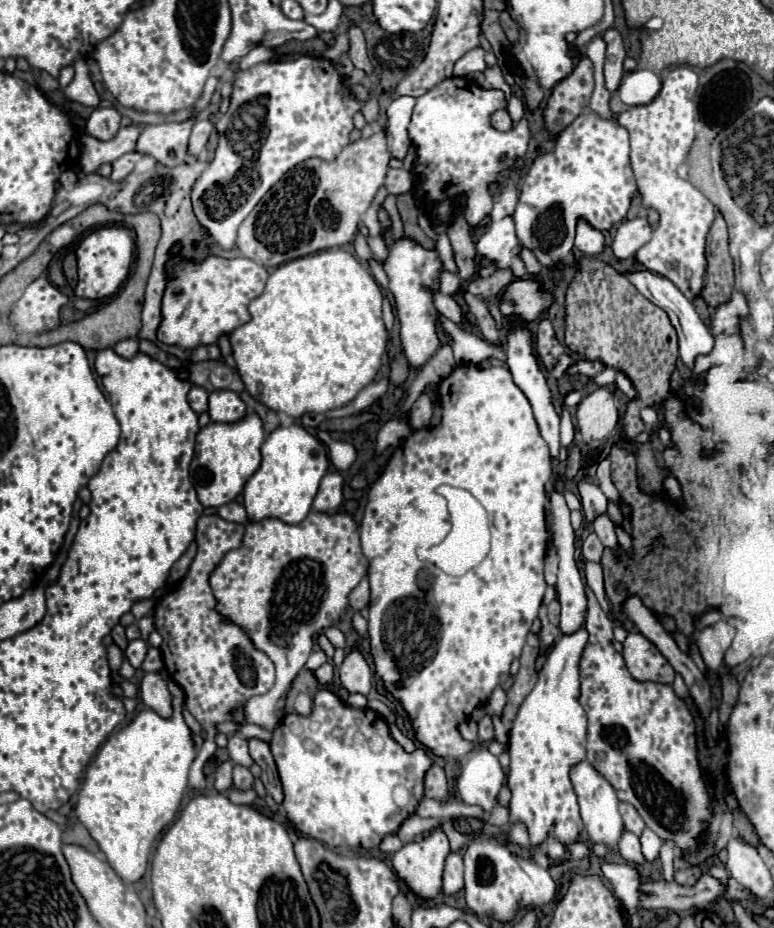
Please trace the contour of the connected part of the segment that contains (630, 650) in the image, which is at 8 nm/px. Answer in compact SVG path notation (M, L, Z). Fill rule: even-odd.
M637 630L629 632L623 642L623 658L637 682L661 682L673 684L675 670L667 662L667 658Z

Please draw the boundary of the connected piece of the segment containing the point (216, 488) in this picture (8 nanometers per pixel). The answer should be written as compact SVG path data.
M247 412L241 420L231 424L221 422L209 422L203 426L197 434L195 444L195 458L191 462L191 480L197 490L197 498L203 506L219 508L231 500L235 500L237 494L241 494L245 482L261 464L261 444L265 440L263 422L255 412Z

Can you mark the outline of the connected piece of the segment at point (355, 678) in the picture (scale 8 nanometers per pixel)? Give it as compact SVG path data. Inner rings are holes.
M355 650L351 652L345 662L339 668L339 680L341 686L349 694L363 694L367 696L371 690L371 670L365 662L365 658Z

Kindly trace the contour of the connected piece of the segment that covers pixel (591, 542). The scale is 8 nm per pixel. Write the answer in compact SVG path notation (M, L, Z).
M591 532L591 534L583 540L581 554L583 554L583 560L591 560L591 562L599 562L599 560L601 560L603 544L601 544L601 540L595 536L595 532Z

